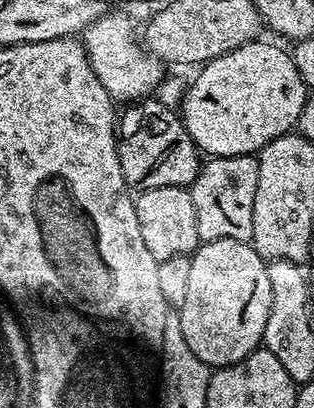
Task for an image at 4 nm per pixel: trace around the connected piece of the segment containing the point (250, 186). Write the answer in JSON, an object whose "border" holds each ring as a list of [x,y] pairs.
{"border":[[[254,155],[217,156],[202,165],[197,178],[189,186],[193,207],[197,210],[197,234],[200,241],[233,238],[250,241],[253,234],[253,198],[257,195],[257,170],[259,161]]]}

